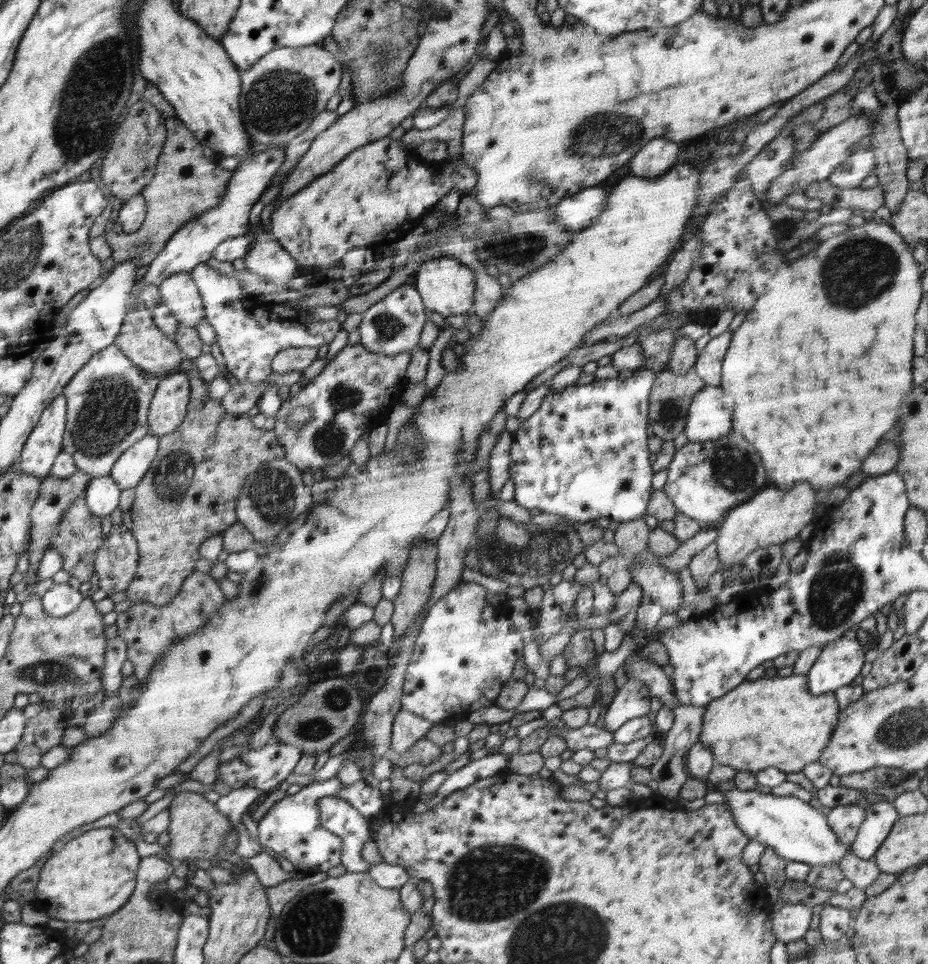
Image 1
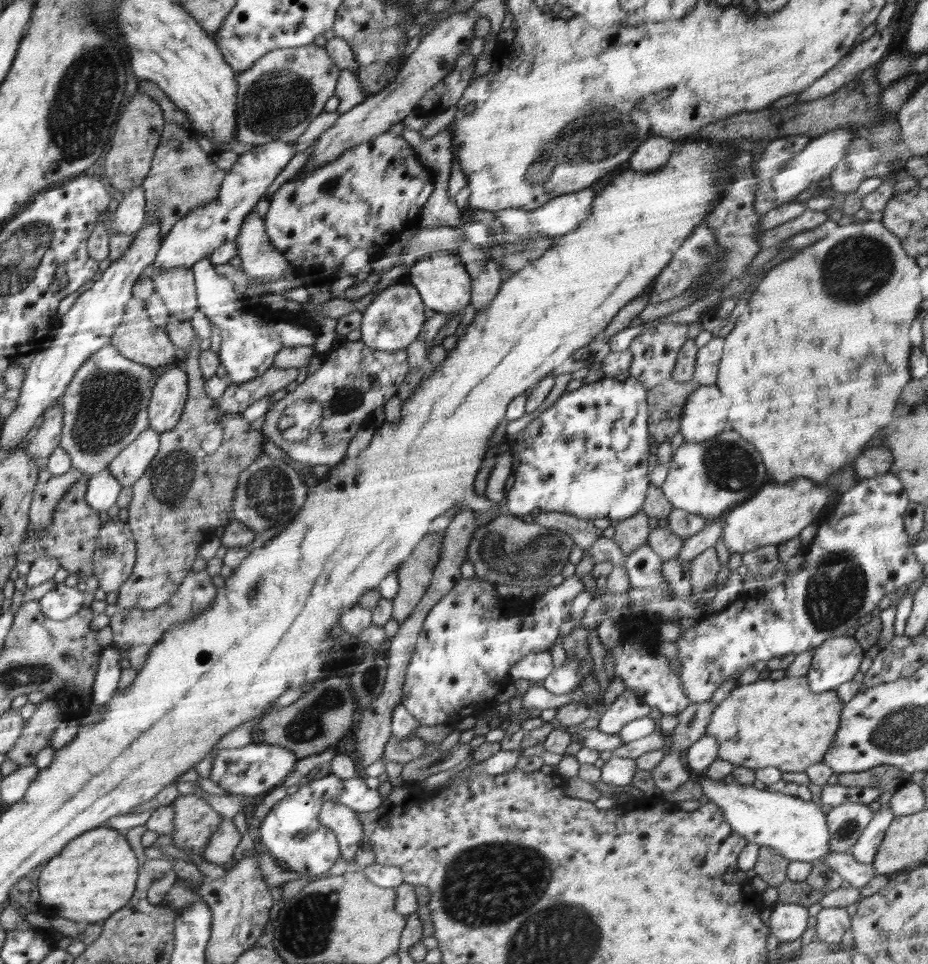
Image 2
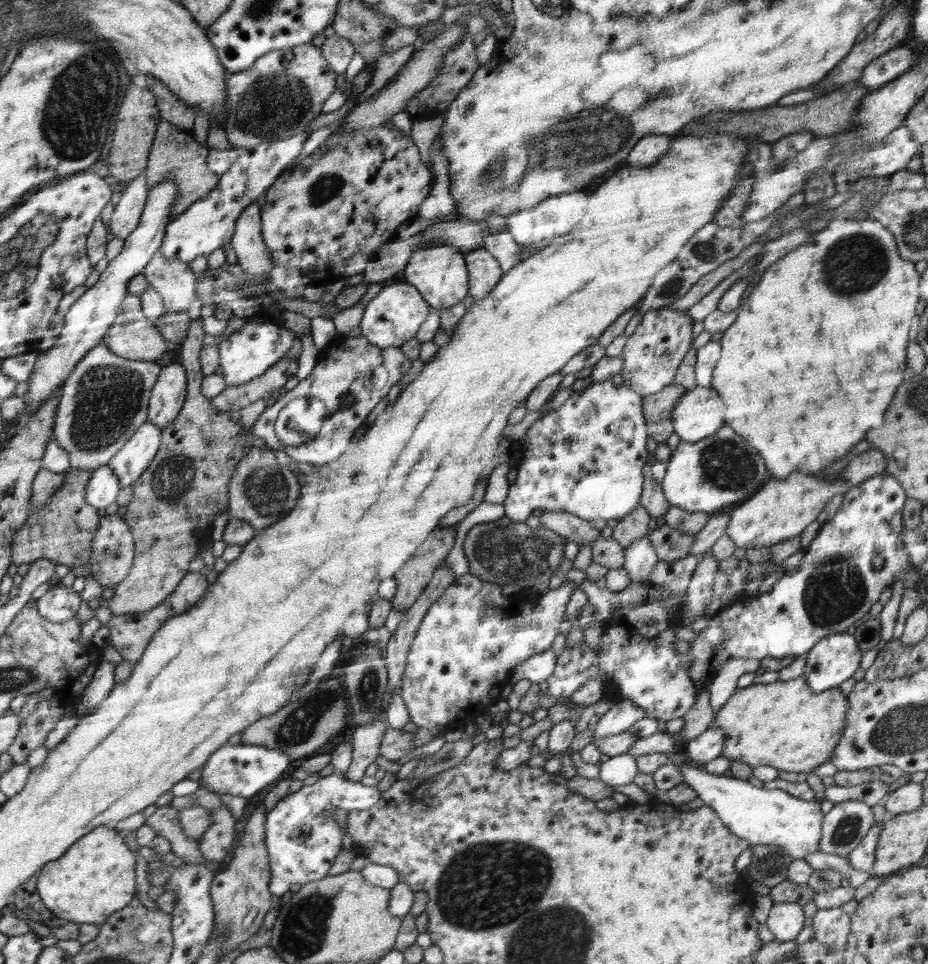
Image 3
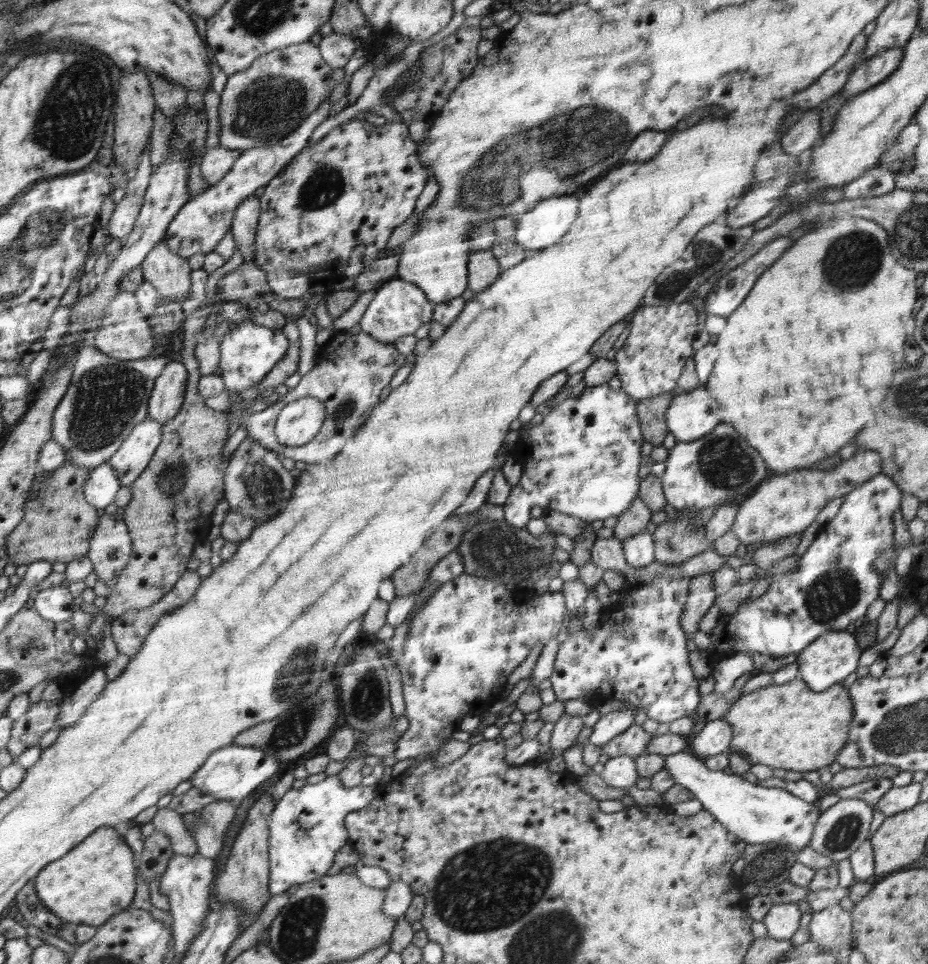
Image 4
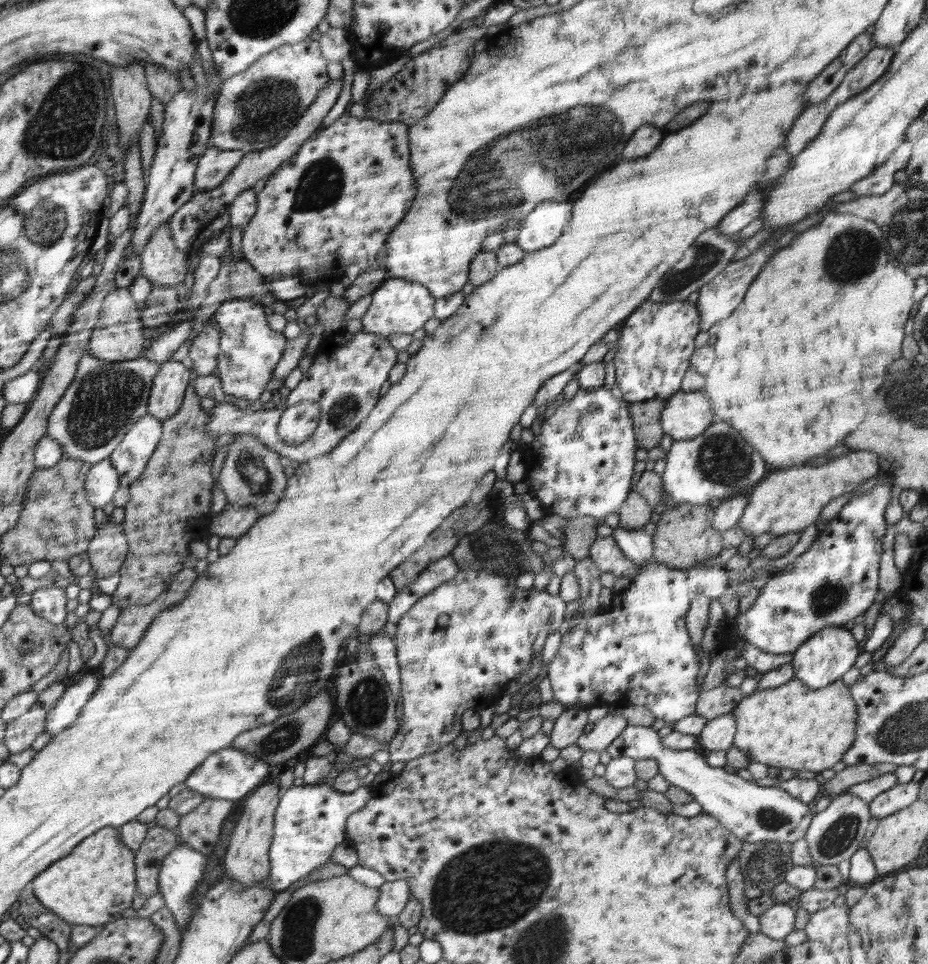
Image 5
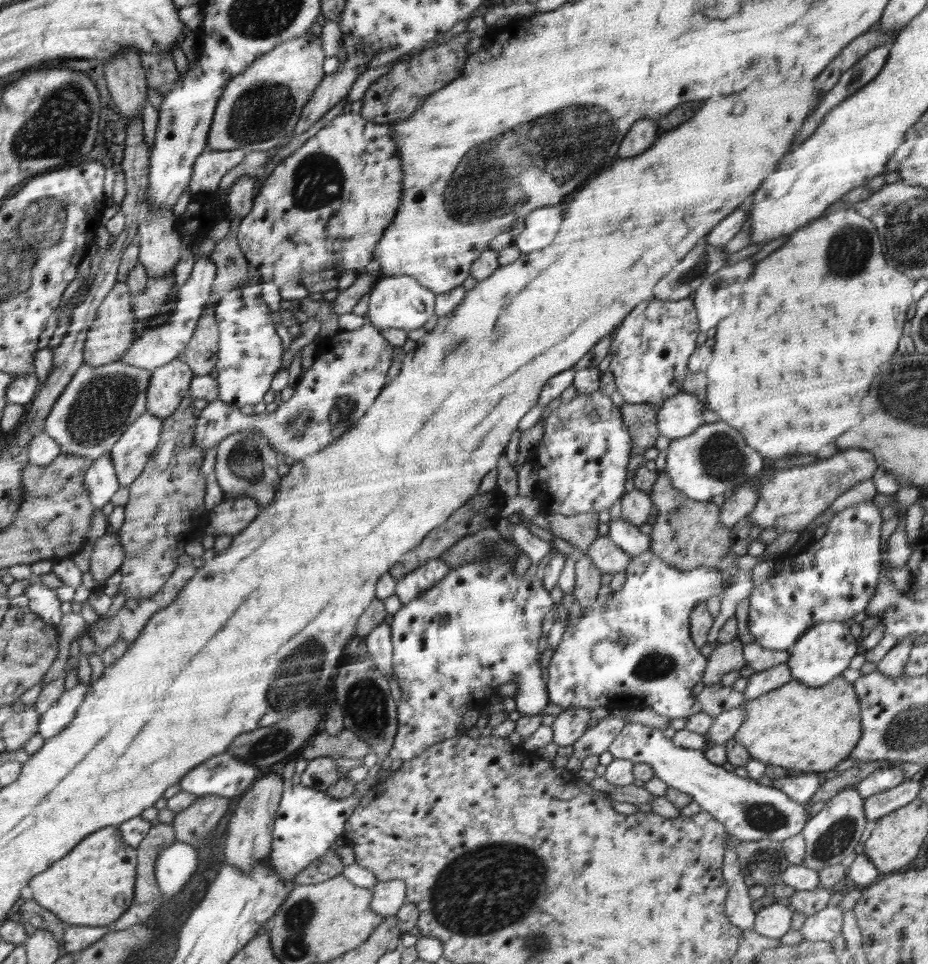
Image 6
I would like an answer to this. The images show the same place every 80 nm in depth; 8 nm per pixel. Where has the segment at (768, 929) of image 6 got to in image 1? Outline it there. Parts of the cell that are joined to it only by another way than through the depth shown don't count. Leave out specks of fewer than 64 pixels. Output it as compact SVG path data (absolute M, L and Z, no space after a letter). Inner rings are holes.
M787 903L774 913L773 929L777 940L786 944L802 939L810 928L810 918L812 908L802 903Z

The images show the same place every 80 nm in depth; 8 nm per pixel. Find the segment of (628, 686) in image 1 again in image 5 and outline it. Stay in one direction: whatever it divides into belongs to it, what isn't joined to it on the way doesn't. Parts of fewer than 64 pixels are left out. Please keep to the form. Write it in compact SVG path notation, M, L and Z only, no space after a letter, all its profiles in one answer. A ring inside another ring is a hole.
M610 711L602 719L594 723L590 732L582 734L578 738L576 745L584 751L600 751L610 746L611 742L616 740L617 736L628 726L628 721L615 711Z

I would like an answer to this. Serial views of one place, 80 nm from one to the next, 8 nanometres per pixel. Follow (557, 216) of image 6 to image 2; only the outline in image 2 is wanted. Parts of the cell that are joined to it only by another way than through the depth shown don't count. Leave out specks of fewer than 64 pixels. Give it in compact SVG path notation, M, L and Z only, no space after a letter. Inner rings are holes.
M586 188L575 193L553 198L542 206L529 211L504 209L495 214L499 221L500 229L511 230L522 236L537 232L540 236L561 237L572 232L583 220L586 220L586 217L591 213L591 204L595 194L592 190Z

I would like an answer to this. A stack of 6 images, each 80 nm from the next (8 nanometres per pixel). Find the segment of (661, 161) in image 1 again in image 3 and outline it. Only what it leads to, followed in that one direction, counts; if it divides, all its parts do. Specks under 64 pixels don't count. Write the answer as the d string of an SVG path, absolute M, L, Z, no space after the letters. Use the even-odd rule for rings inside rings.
M649 134L642 137L630 152L628 165L647 167L654 164L664 156L672 139L672 136L665 134Z

